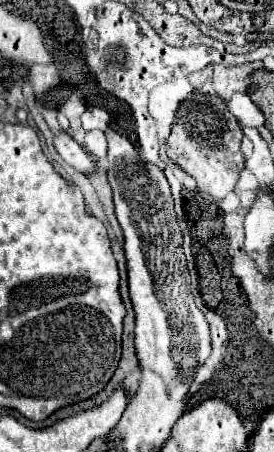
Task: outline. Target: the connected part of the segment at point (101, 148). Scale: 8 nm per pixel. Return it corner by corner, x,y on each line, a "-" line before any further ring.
88,131
84,137
84,147
98,159
106,157
106,137
102,131

